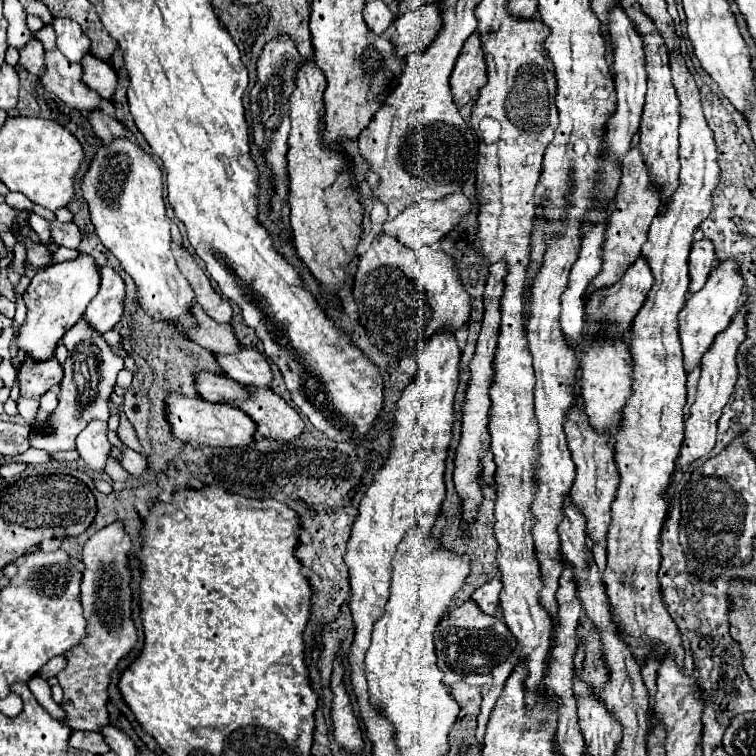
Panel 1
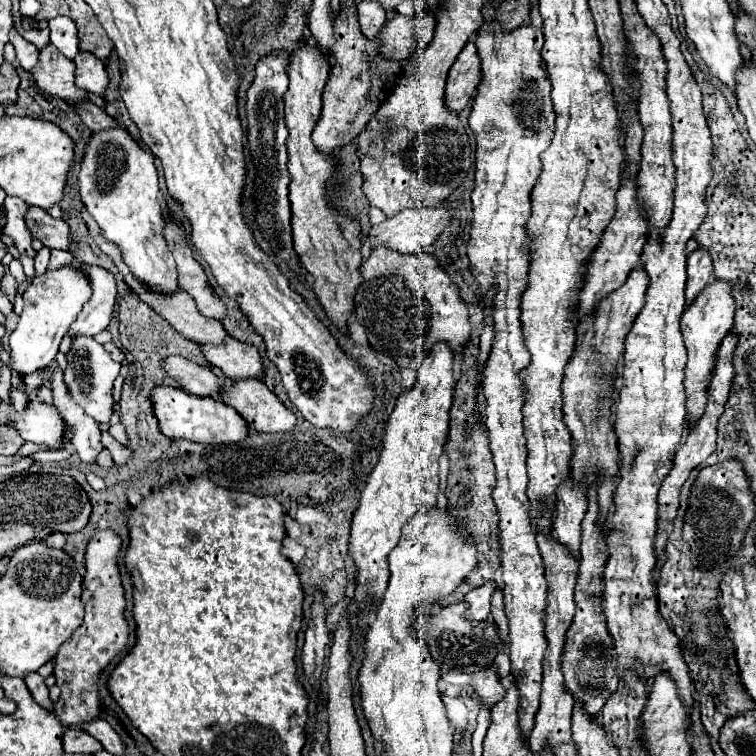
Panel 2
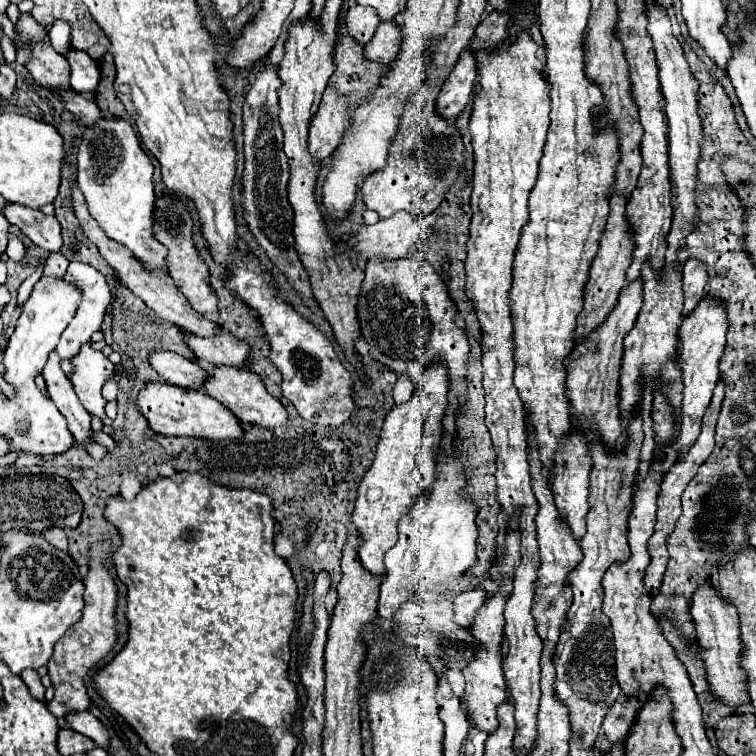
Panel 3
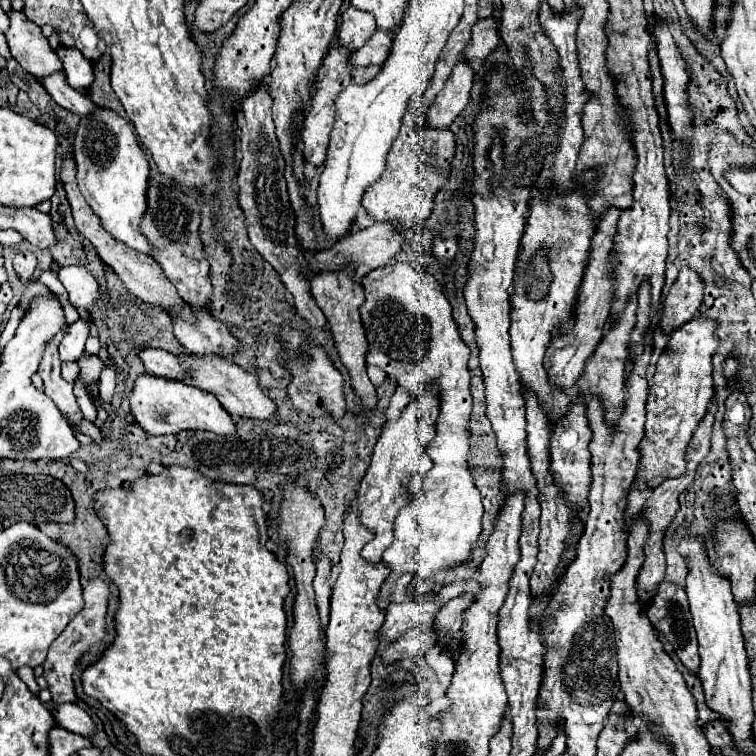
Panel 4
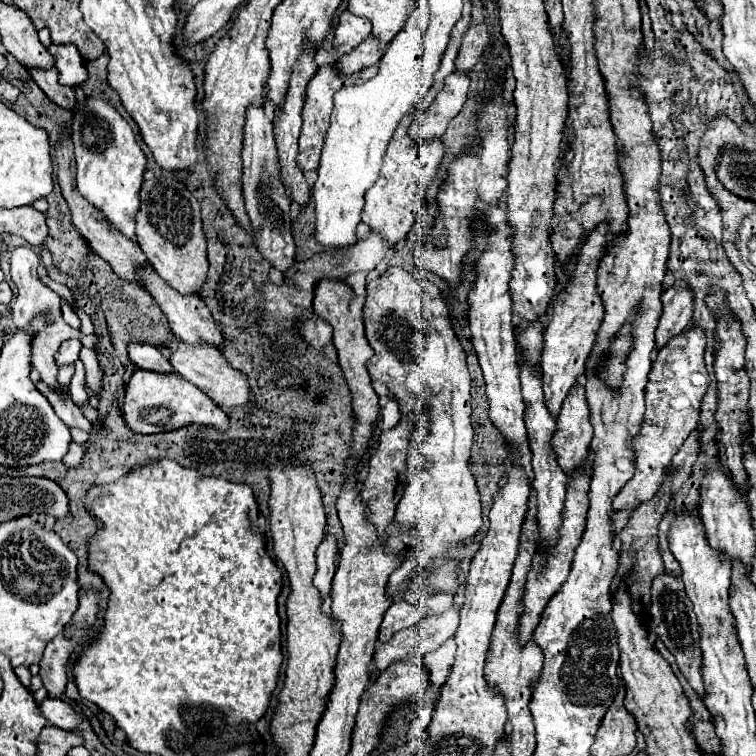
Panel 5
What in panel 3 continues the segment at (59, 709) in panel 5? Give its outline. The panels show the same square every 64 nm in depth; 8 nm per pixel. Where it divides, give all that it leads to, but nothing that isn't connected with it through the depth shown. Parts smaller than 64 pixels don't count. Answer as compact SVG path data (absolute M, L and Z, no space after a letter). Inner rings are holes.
M90 712L68 714L66 722L70 724L72 730L76 730L76 732L88 736L88 738L92 738L100 748L110 750L110 736L108 736L106 726L98 718L94 718Z

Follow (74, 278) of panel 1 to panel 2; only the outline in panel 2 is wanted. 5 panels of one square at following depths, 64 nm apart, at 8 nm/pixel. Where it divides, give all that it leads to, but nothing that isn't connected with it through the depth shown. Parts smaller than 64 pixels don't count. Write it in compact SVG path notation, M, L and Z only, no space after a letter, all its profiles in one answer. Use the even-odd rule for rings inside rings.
M70 264L58 270L48 270L42 276L36 276L26 288L22 296L24 312L18 318L18 326L10 336L12 364L20 376L44 368L54 360L64 332L68 332L72 320L76 320L80 308L88 302L88 296L92 296L92 286L86 276L88 274L84 274L80 266Z

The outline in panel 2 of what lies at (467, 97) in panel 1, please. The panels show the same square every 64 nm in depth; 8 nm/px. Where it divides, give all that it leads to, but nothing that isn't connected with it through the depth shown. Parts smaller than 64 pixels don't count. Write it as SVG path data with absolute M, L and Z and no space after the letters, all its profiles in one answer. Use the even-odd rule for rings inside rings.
M474 40L462 48L458 60L448 72L446 84L446 104L454 112L462 112L464 106L476 96L476 88L480 82L480 58L476 52Z

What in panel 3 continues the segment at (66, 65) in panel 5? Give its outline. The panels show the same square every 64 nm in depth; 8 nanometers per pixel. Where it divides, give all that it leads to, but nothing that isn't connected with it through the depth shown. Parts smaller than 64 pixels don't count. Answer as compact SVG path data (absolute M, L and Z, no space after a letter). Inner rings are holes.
M72 50L66 54L66 60L72 66L70 84L76 92L96 92L100 84L100 66L88 54Z

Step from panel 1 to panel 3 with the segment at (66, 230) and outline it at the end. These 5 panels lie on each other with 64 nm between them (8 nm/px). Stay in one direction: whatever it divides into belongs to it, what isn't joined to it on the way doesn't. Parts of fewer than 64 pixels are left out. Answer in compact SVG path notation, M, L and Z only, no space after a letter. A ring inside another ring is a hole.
M8 204L4 208L4 214L10 224L18 226L42 250L58 252L62 248L60 222L54 216L46 216L44 212L22 204Z

